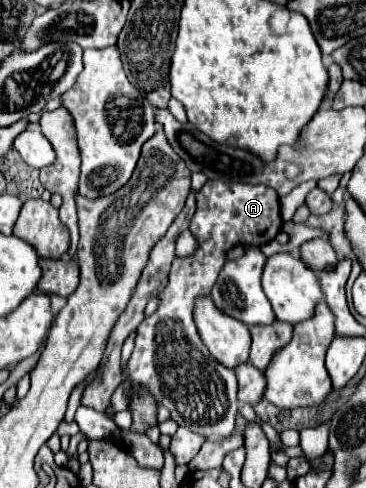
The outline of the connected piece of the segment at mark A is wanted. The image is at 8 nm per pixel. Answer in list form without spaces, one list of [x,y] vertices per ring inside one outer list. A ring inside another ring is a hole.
[[[207,180],[203,188],[197,192],[197,210],[193,216],[193,222],[189,224],[191,234],[197,240],[197,250],[185,258],[175,256],[171,272],[169,272],[169,282],[165,290],[159,294],[159,308],[147,316],[135,330],[135,348],[129,358],[127,370],[131,374],[131,380],[137,386],[145,386],[159,404],[167,406],[171,412],[171,418],[179,426],[189,426],[189,430],[201,434],[207,440],[223,440],[233,434],[235,430],[235,420],[239,414],[237,408],[237,378],[235,372],[219,366],[219,362],[209,354],[205,344],[199,338],[197,326],[193,322],[193,308],[197,298],[203,298],[211,292],[211,286],[217,280],[217,274],[227,262],[227,252],[233,246],[263,246],[265,244],[265,232],[267,232],[267,242],[271,242],[279,230],[281,230],[281,214],[279,214],[279,194],[265,186],[265,184],[233,184],[233,182],[213,182]]]

